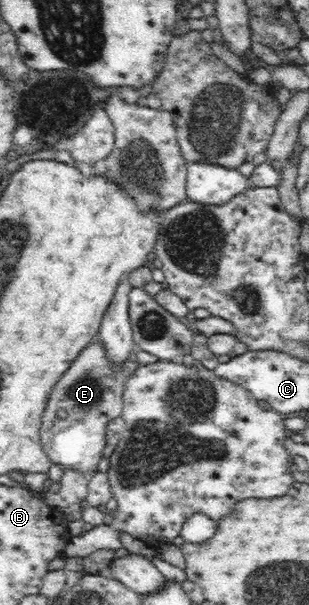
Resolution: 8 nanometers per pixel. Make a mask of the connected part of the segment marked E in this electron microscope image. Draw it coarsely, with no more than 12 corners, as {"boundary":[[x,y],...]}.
{"boundary":[[98,339],[42,413],[52,463],[89,477],[138,366],[110,365]]}

